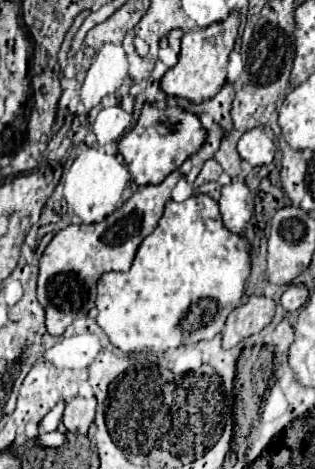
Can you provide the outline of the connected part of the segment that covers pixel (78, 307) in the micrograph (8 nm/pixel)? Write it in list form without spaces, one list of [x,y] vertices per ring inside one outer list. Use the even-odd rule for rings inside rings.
[[[178,172],[168,174],[158,186],[148,184],[140,186],[136,194],[112,212],[100,224],[78,224],[60,230],[44,254],[40,256],[40,274],[38,274],[38,302],[46,312],[46,328],[52,336],[60,336],[76,316],[86,314],[94,306],[94,288],[96,280],[110,270],[126,272],[132,266],[140,242],[156,228],[170,192],[180,180]]]

